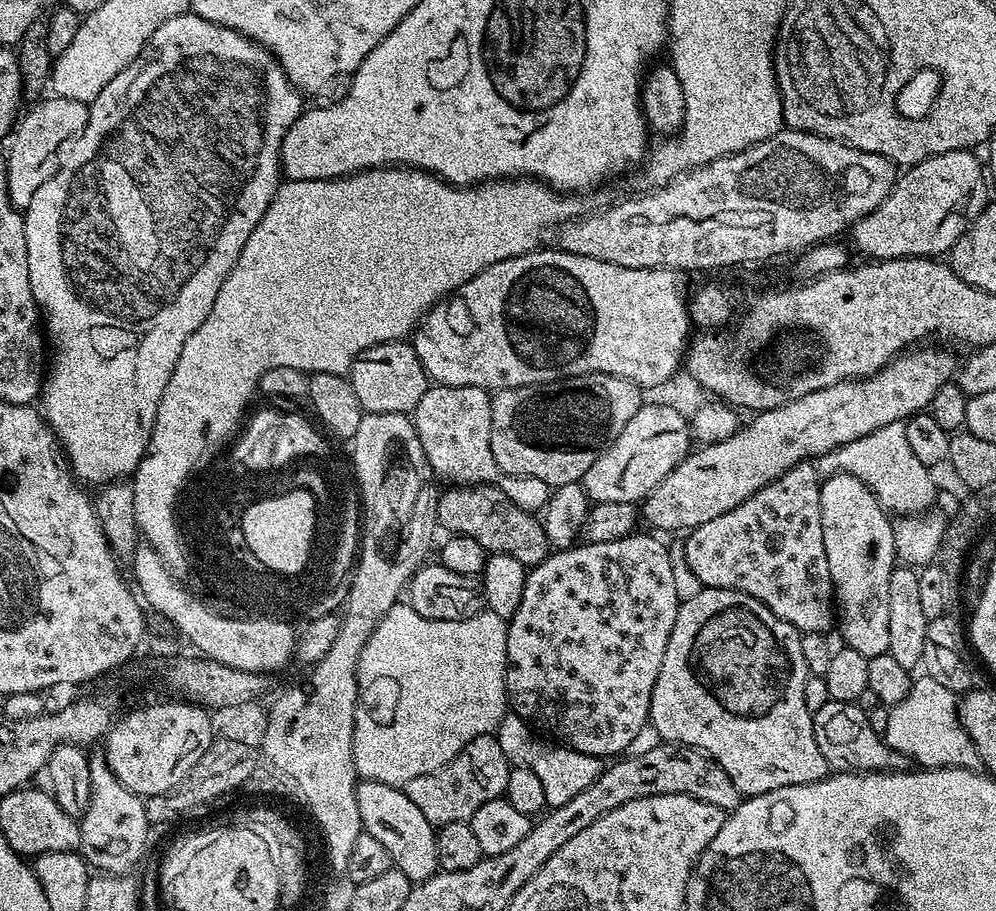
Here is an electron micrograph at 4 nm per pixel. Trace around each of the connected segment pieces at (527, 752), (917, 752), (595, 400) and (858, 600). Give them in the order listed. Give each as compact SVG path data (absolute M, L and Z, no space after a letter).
M506 714L494 735L496 741L502 746L506 758L513 765L529 768L534 770L534 774L538 774L538 779L542 782L542 790L546 793L547 807L557 808L565 802L570 802L570 798L576 797L577 794L582 794L582 790L586 790L590 782L598 779L602 771L602 760L601 757L582 754L578 750L561 746L559 743L547 744L532 733L532 728L533 725L522 717Z
M927 674L920 676L913 681L910 694L889 709L886 730L882 733L884 740L896 752L914 758L924 768L977 769L979 756L973 740L960 725L957 693Z
M595 372L555 384L502 388L491 393L490 450L508 476L542 478L553 489L583 481L586 470L638 414L641 389L626 378Z
M839 470L831 473L832 477L825 479L820 486L820 505L822 506L822 538L826 546L826 562L830 562L830 578L832 579L832 591L834 593L835 603L838 605L838 628L840 624L840 632L844 635L843 643L849 648L858 650L858 654L863 656L883 656L890 646L890 574L893 568L897 567L898 557L895 548L895 530L893 521L889 513L880 504L878 497L858 476L853 476L850 472L842 472Z

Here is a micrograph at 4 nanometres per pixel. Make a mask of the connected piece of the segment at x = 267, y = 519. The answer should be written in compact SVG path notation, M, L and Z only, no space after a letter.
M301 490L295 492L284 492L281 496L264 496L260 498L252 512L246 513L244 528L246 535L252 540L252 549L260 552L260 560L268 560L272 568L284 568L284 572L292 572L292 568L300 568L304 564L309 547L309 539L312 536L312 523L314 506L310 506L308 496Z

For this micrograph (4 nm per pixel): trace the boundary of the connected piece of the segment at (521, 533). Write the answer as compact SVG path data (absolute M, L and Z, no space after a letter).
M474 484L471 486L448 486L445 492L441 494L440 501L434 504L436 510L436 519L439 527L445 528L445 533L455 534L457 536L469 536L482 546L485 552L489 554L510 554L510 558L518 558L525 566L540 564L550 555L550 545L546 538L546 530L539 515L527 512L516 507L498 490L494 484Z

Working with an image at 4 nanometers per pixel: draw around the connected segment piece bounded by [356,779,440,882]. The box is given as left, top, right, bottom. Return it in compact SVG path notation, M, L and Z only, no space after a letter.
M361 779L356 786L356 797L363 831L378 838L378 842L390 850L393 865L400 868L406 878L419 882L436 875L440 867L436 845L437 829L423 816L422 810L410 802L403 787Z

